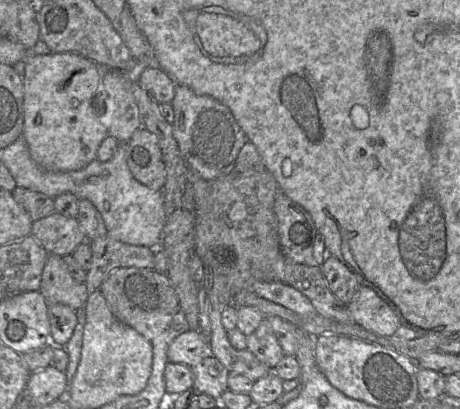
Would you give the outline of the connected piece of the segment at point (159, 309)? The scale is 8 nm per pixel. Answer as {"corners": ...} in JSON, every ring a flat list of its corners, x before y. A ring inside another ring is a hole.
{"corners":[[120,267,109,273,100,291,114,317,150,342,166,331,180,310,179,300,166,274,154,269]]}

